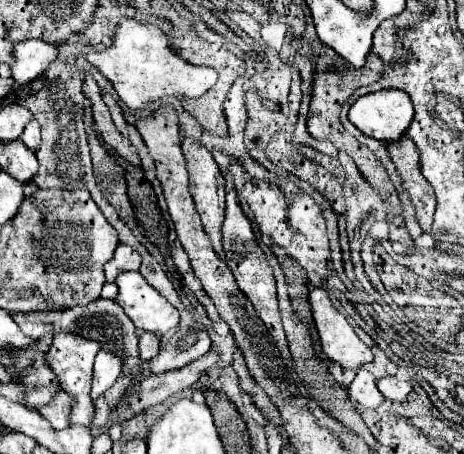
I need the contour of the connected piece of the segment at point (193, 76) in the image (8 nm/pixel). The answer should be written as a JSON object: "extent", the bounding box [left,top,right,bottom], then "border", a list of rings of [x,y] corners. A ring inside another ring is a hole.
{"extent":[88,16,216,108],"border":[[[124,16],[112,38],[112,44],[104,50],[90,50],[88,62],[96,66],[114,86],[116,94],[126,102],[128,108],[148,108],[152,102],[166,98],[166,96],[188,96],[198,98],[208,92],[216,84],[216,72],[212,68],[194,66],[178,56],[172,48],[170,38],[158,24],[138,22],[136,18]]]}

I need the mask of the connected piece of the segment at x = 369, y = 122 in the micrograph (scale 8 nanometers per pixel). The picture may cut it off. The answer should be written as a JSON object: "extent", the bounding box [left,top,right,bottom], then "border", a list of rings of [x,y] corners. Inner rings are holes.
{"extent":[348,90,412,142],"border":[[[400,90],[366,94],[350,106],[348,120],[370,138],[398,142],[412,122],[412,102]]]}

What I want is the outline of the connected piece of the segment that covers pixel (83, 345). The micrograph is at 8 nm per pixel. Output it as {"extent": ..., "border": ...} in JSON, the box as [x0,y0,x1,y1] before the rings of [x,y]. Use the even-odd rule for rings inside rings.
{"extent":[48,334,100,424],"border":[[[56,334],[54,342],[48,352],[48,364],[52,366],[54,374],[60,380],[60,388],[68,392],[74,400],[72,414],[70,414],[70,424],[90,424],[94,416],[94,404],[90,398],[90,384],[92,384],[92,364],[94,356],[100,350],[100,342],[94,342],[90,338],[80,338],[80,334]]]}

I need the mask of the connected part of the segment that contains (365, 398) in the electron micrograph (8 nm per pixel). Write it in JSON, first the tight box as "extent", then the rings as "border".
{"extent":[348,368,384,408],"border":[[[364,368],[358,370],[354,382],[348,386],[348,394],[364,408],[378,408],[384,402],[384,396],[376,388],[376,378]]]}

